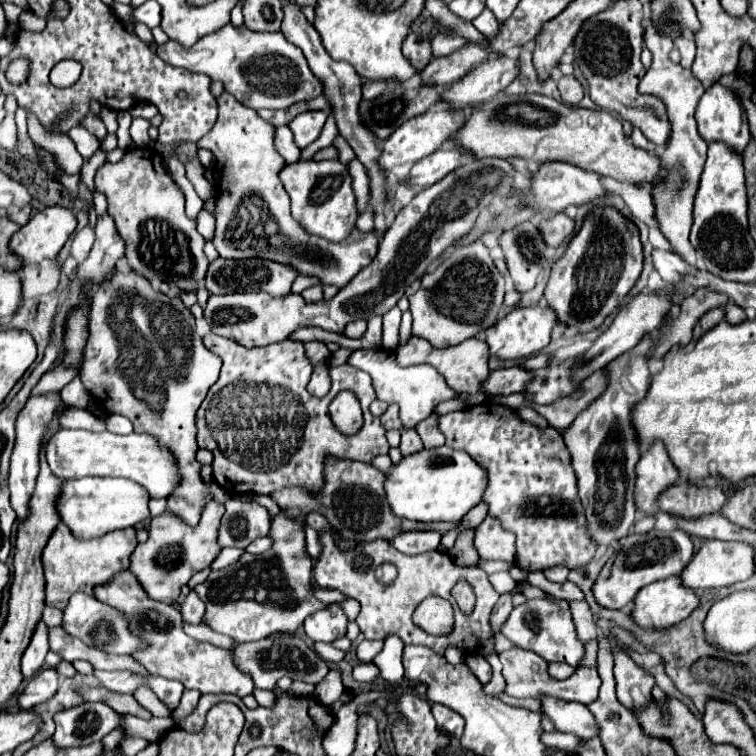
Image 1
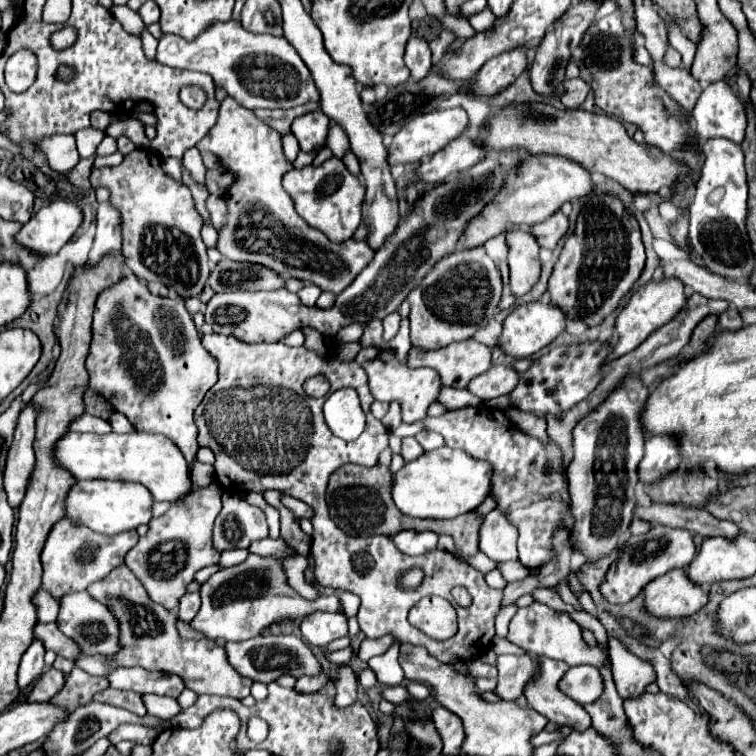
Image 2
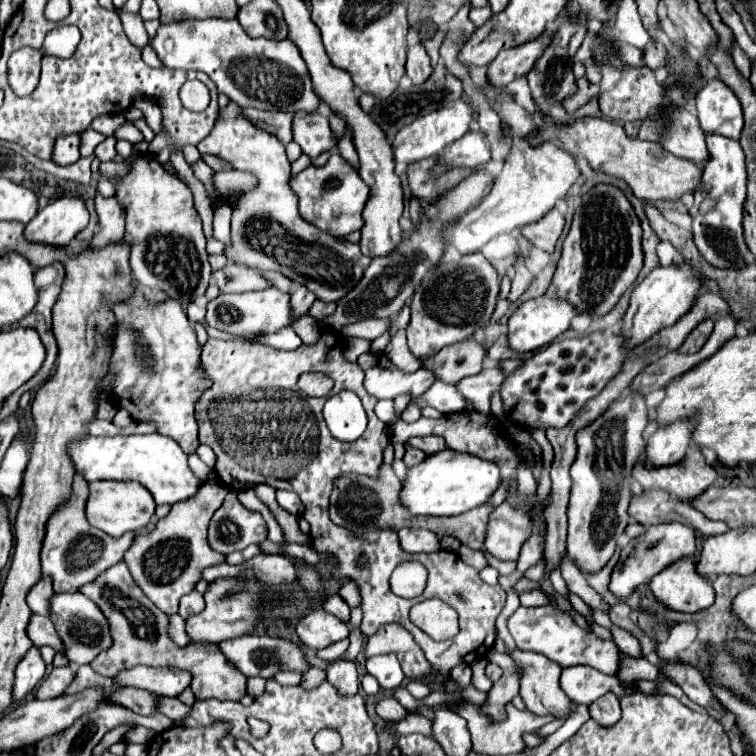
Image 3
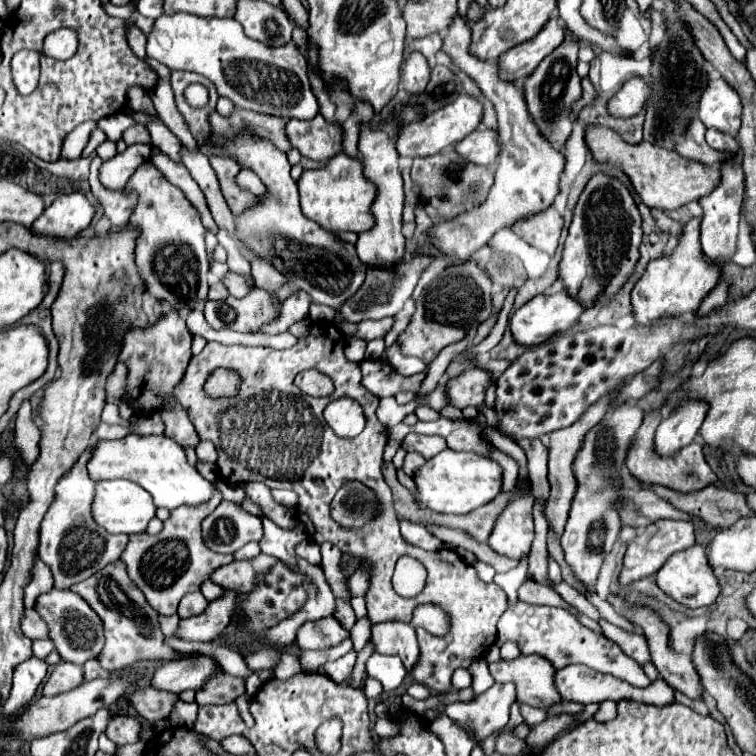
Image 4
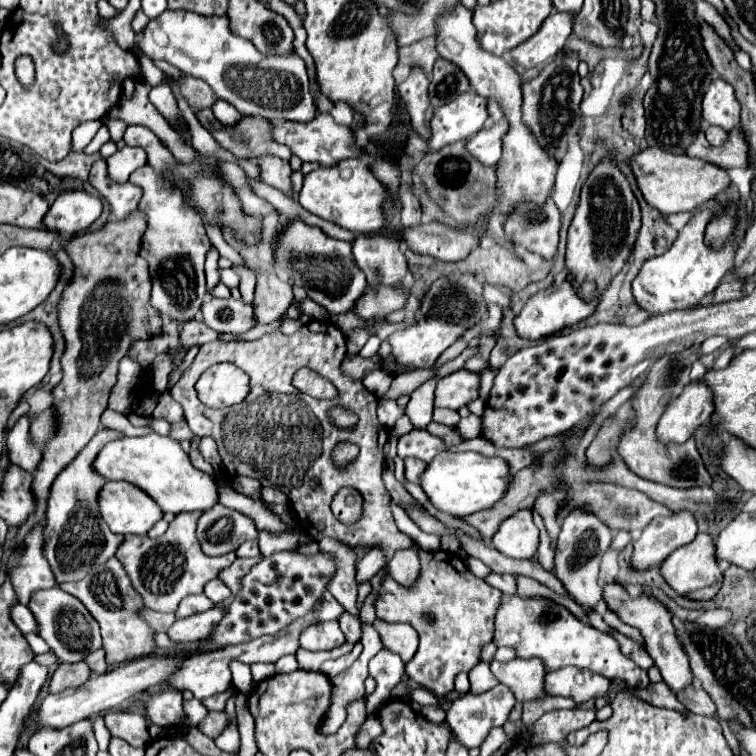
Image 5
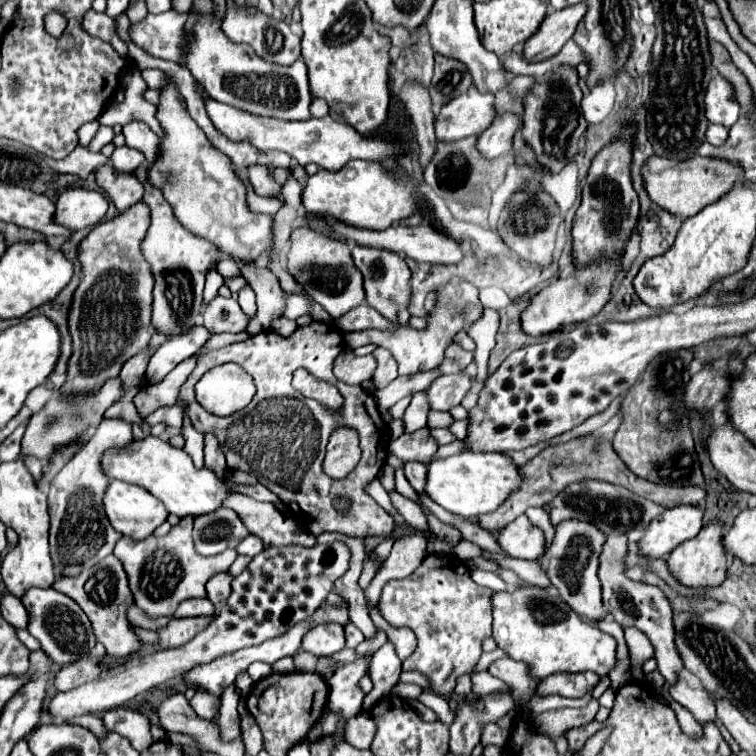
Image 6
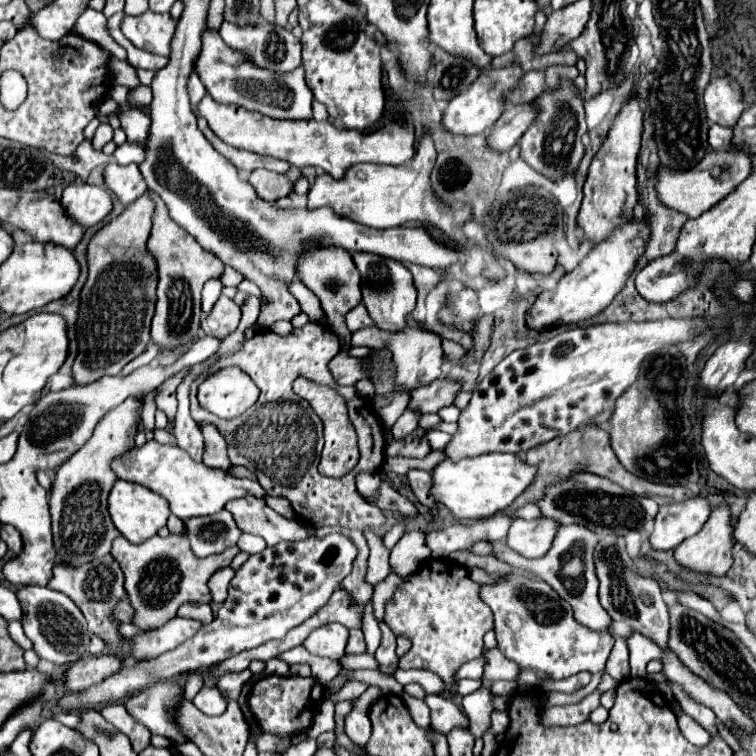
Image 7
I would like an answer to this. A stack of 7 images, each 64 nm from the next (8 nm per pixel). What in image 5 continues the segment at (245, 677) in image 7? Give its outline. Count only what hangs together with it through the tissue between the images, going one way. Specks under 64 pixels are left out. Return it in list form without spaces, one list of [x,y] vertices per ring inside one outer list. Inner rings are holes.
[[[234,696],[228,700],[226,712],[230,714],[230,724],[228,728],[216,738],[215,744],[221,750],[237,755],[240,750],[240,734],[238,731],[238,722],[236,716],[234,716]]]

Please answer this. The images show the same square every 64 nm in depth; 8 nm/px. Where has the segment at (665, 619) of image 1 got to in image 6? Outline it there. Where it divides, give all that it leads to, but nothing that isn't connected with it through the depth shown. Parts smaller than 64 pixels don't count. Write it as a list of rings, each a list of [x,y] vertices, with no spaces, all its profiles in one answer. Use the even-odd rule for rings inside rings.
[[[712,522],[708,526],[702,528],[702,532],[698,532],[698,536],[694,536],[692,540],[686,540],[686,544],[680,544],[678,548],[674,548],[674,552],[670,552],[670,556],[666,558],[668,570],[670,574],[686,588],[716,588],[722,584],[724,576],[726,576],[726,560],[728,556],[724,554],[722,548],[722,528],[718,522]]]

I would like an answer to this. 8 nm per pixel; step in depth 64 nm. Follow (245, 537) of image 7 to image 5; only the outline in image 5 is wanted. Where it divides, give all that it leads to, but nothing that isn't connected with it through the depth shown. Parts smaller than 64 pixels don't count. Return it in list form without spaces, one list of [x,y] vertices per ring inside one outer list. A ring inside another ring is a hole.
[[[246,540],[238,550],[236,550],[238,558],[252,558],[252,556],[260,556],[258,550],[258,540]]]

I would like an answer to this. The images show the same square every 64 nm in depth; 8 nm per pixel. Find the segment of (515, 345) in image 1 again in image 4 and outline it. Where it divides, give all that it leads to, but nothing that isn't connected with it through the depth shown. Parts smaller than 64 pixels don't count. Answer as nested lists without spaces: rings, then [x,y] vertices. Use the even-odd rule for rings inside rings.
[[[558,292],[558,294],[552,294],[552,296],[540,294],[540,296],[534,296],[530,302],[526,302],[524,306],[520,306],[512,314],[512,318],[510,318],[510,330],[512,330],[514,340],[520,346],[538,346],[538,344],[544,344],[554,334],[566,332],[570,326],[574,326],[576,320],[578,320],[578,316],[582,314],[582,310],[584,308],[576,300],[570,300],[570,296],[566,292]]]

